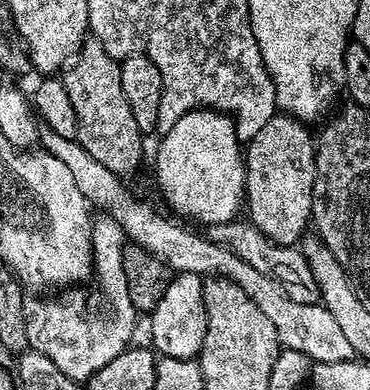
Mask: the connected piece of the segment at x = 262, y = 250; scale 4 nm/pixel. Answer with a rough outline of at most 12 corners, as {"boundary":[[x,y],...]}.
{"boundary":[[248,220],[207,236],[283,284],[291,300],[320,303],[319,284],[297,246],[275,245]]}

